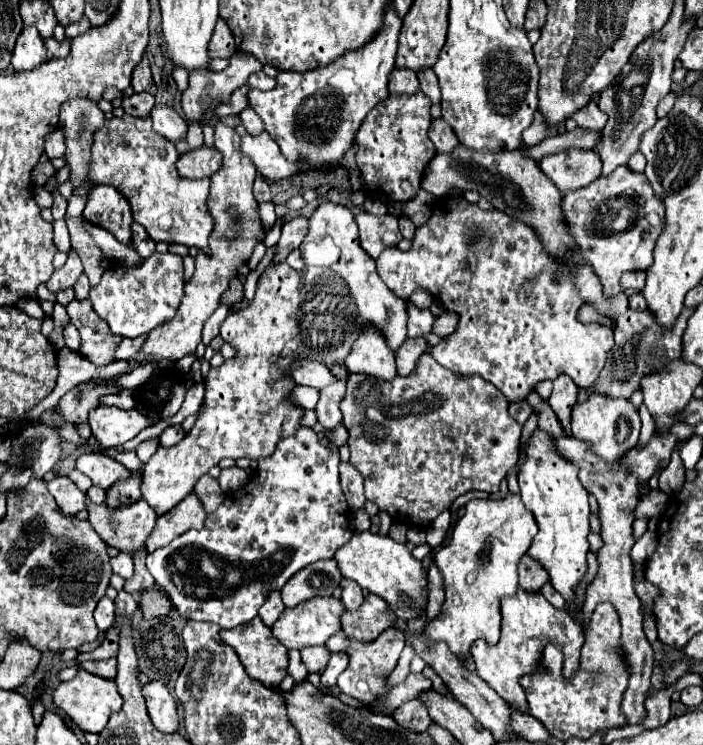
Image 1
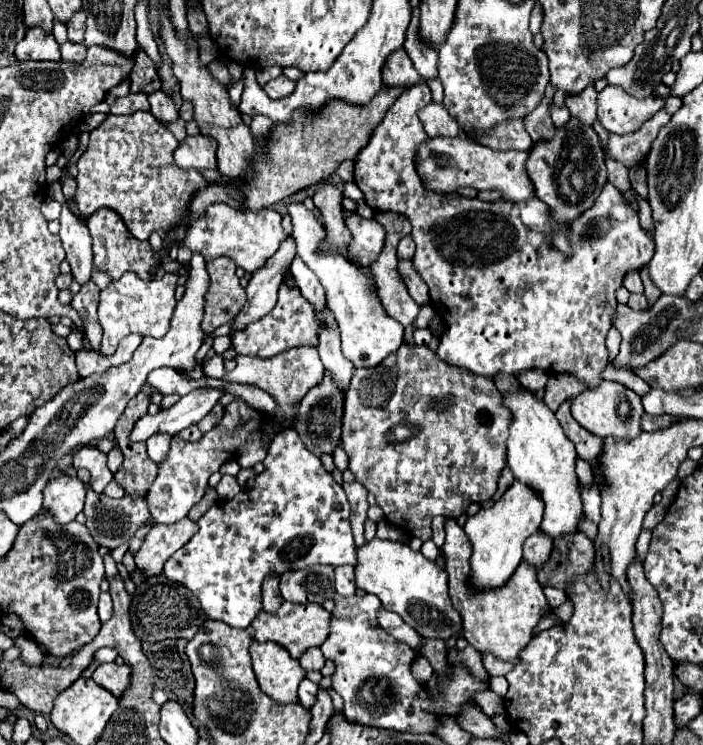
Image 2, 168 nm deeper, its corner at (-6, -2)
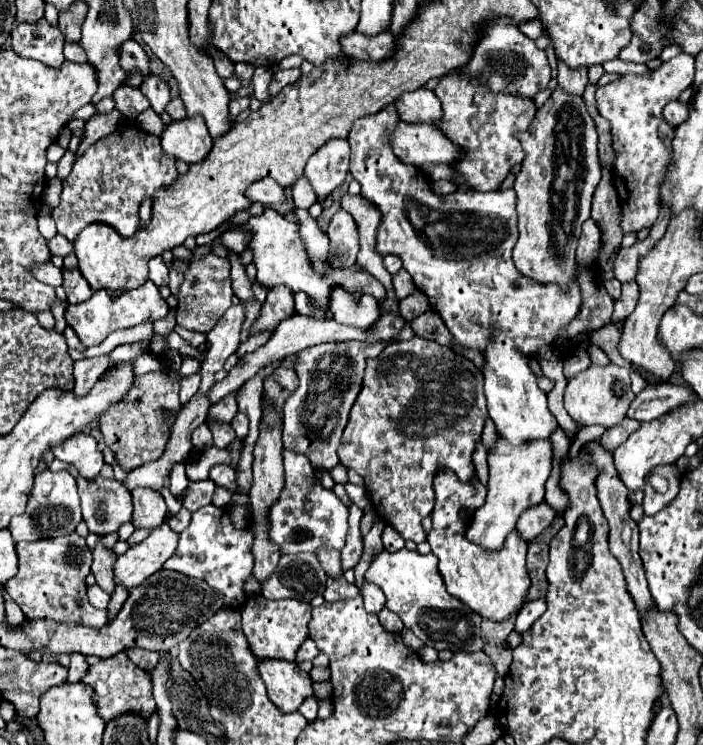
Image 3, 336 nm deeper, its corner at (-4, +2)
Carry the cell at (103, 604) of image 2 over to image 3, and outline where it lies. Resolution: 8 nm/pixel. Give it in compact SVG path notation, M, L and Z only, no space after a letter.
M95 583L91 587L87 587L87 597L89 597L89 603L97 609L107 609L107 603L109 603L109 595Z

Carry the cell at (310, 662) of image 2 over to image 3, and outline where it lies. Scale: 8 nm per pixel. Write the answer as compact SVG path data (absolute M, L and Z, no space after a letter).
M305 639L303 641L303 645L299 647L299 651L297 651L297 663L301 663L301 661L313 661L313 657L319 653L319 649L315 647L315 643L311 641L311 639Z

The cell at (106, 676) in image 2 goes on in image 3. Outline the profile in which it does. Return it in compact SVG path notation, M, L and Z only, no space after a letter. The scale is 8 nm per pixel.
M125 653L113 655L109 659L99 661L97 665L91 665L81 679L81 683L93 687L93 699L95 707L99 707L99 717L103 721L117 719L119 715L127 711L135 711L135 715L143 715L143 719L149 719L155 711L155 701L151 695L151 681L149 675L139 669Z

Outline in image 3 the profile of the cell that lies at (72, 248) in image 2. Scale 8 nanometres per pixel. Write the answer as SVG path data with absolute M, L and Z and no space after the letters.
M55 235L53 239L49 239L49 251L51 251L51 255L65 257L67 253L73 253L73 243L63 239L63 235Z

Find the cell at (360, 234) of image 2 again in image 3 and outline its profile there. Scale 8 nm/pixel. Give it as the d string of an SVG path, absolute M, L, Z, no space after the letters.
M337 211L327 227L329 237L329 263L331 267L351 267L359 251L357 225L347 211Z

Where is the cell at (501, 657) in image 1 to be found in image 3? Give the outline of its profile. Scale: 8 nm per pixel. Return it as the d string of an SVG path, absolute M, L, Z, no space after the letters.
M439 471L433 489L433 529L427 535L427 543L431 545L431 553L439 559L439 573L447 585L447 591L481 617L495 621L507 619L513 611L519 611L527 595L527 587L531 585L525 567L527 543L519 539L517 531L511 531L511 535L507 535L499 551L487 551L473 541L467 541L467 519L457 511L467 511L467 515L471 517L473 511L484 504L487 489L477 479L475 483L461 483L453 471Z

